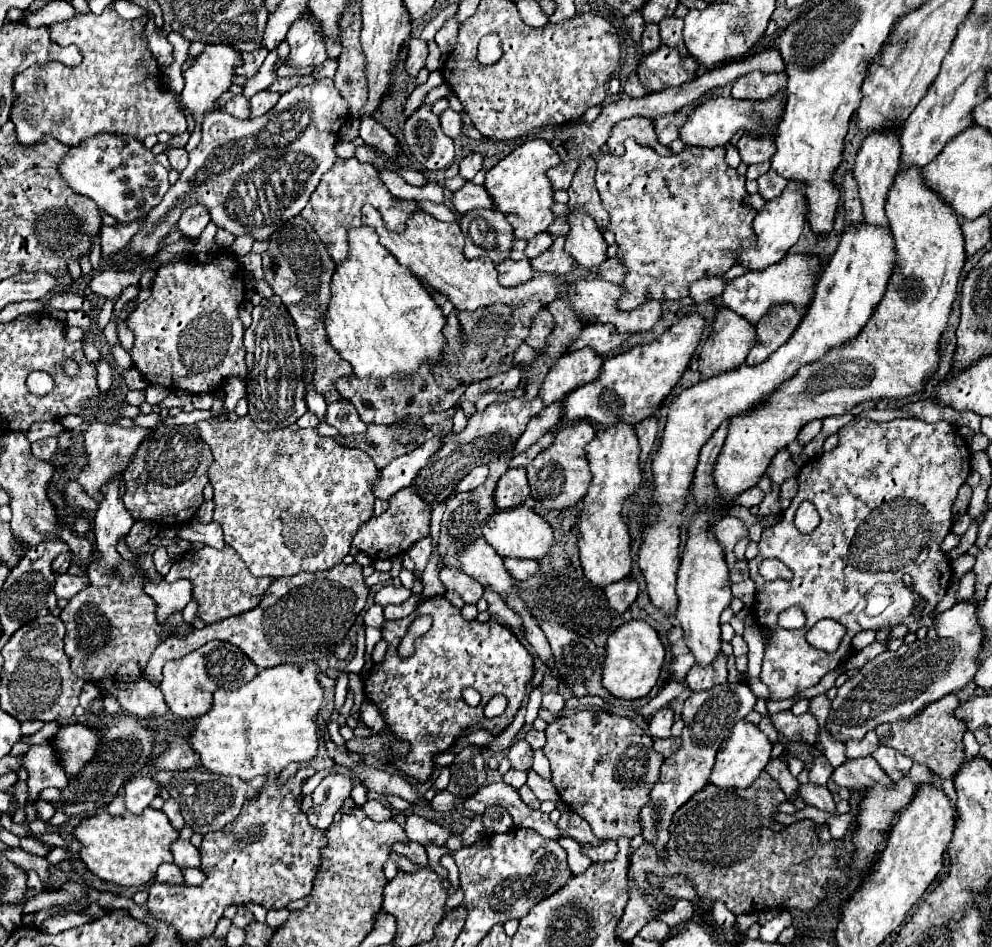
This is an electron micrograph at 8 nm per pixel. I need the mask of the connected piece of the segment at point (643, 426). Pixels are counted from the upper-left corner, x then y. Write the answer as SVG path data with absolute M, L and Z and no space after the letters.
M646 419L644 423L638 423L636 425L636 435L640 439L640 447L642 447L642 453L640 453L640 467L646 465L646 459L650 457L650 451L654 449L654 443L656 443L656 419Z

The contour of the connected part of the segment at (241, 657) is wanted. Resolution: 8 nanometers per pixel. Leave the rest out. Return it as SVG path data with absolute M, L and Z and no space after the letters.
M210 641L182 659L168 661L164 665L164 679L160 681L160 689L174 715L184 719L198 719L212 709L212 695L216 689L240 689L244 683L252 681L256 673L256 665L252 663L252 659L248 659L248 655L244 655L244 651L240 651L232 643Z

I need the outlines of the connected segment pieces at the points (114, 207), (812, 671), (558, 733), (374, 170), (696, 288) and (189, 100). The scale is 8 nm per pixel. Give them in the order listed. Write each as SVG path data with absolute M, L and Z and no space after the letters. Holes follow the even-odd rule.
M100 133L70 147L70 153L60 163L60 175L80 195L88 195L98 207L116 217L120 223L132 223L148 215L168 191L168 169L162 167L150 149L132 135Z
M916 417L894 419L888 423L854 419L838 431L838 437L840 443L834 451L810 459L800 469L796 497L782 513L780 521L764 529L758 543L760 553L752 561L748 561L750 577L756 583L756 601L752 607L754 615L760 625L774 629L770 645L764 653L760 673L760 679L770 689L772 701L794 697L796 693L816 685L828 671L842 665L842 661L852 655L852 637L858 631L882 631L894 629L896 625L906 625L910 633L916 633L922 627L932 627L934 609L946 595L952 579L950 559L940 547L944 537L952 529L952 505L956 501L956 493L966 483L966 477L970 473L970 451L958 429L948 421L926 423ZM804 499L812 501L820 513L820 525L812 533L800 533L794 525L794 513ZM764 559L780 559L792 571L792 579L766 581L758 573L758 565ZM906 575L912 577L914 589L906 587ZM916 595L928 599L928 605L920 617L914 617L910 613ZM794 605L804 611L806 625L802 629L778 627L778 615ZM824 617L840 621L846 627L842 645L834 653L818 651L802 641L804 633Z
M584 709L546 727L544 755L552 767L552 783L564 803L586 819L602 841L640 833L640 809L650 805L650 791L660 781L664 757L654 751L652 737L632 719Z
M356 157L338 159L334 163L332 171L328 171L328 175L324 175L324 179L320 179L308 205L302 209L302 217L308 219L312 229L318 233L318 237L322 239L322 243L328 249L328 255L332 257L332 261L336 265L340 265L348 259L348 231L362 225L360 209L364 203L370 203L372 207L376 207L384 219L384 225L394 233L396 231L402 233L406 229L406 221L416 211L420 211L418 201L398 199L386 189L384 181L380 179L380 171L376 165L360 163Z
M718 275L716 277L708 277L708 279L702 279L702 281L696 281L690 287L690 297L696 303L702 303L702 301L720 297L724 293L724 287L726 285L728 285L728 281L724 277L718 277Z
M206 45L204 51L198 55L196 63L184 71L184 91L182 91L182 103L184 107L190 111L190 115L194 117L196 125L200 127L202 121L204 121L204 115L210 113L210 111L216 111L216 101L232 87L234 79L236 79L236 73L234 69L242 65L242 57L240 53L234 49L234 47L228 47L228 45Z

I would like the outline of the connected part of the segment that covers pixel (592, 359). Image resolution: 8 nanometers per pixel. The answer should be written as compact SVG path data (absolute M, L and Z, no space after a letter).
M582 347L578 351L570 351L562 355L552 371L546 375L540 387L540 399L544 405L552 405L560 401L568 391L582 387L584 383L592 383L602 373L604 359L590 347Z

